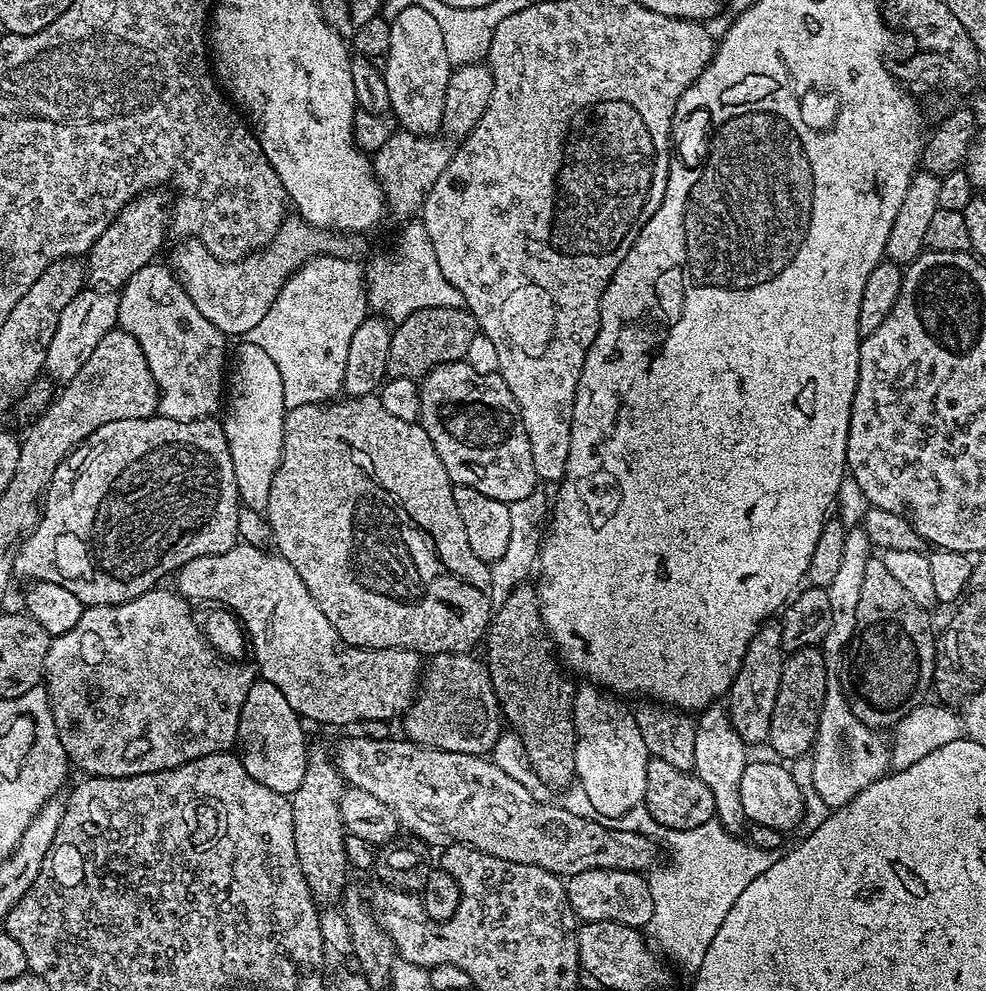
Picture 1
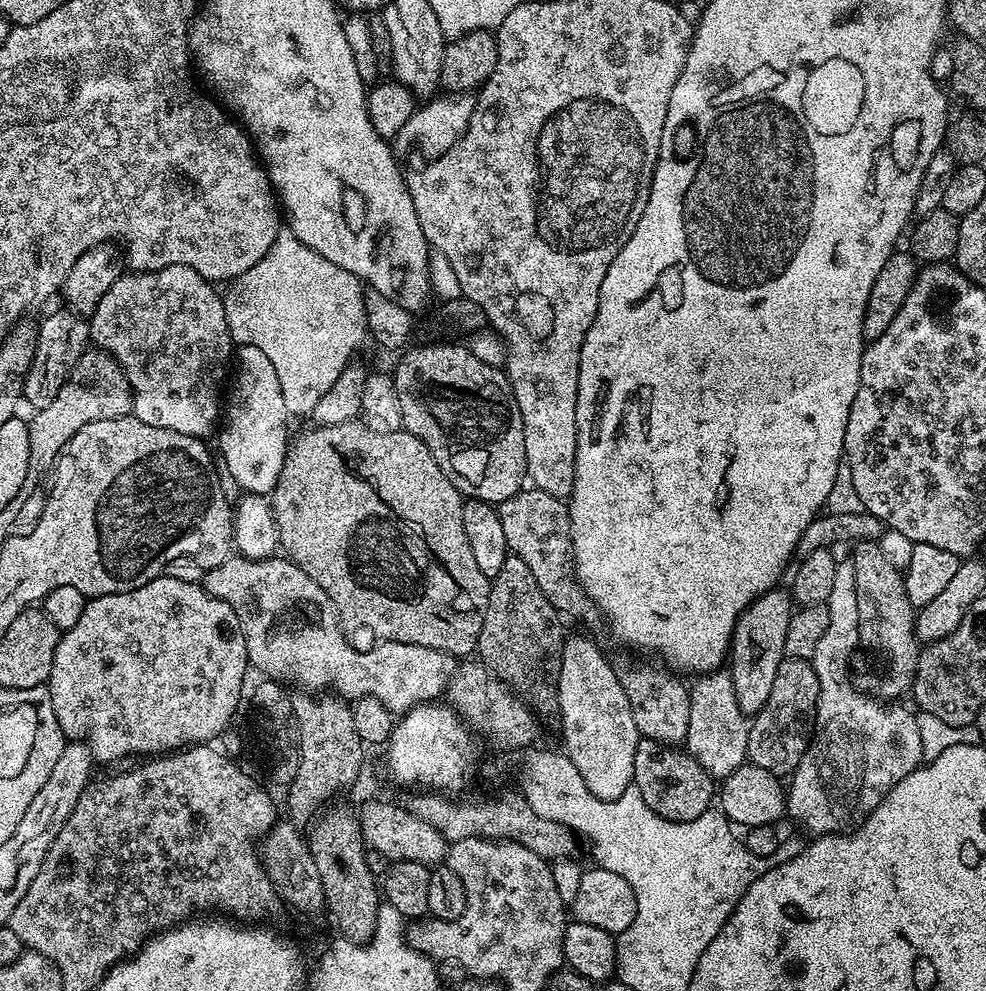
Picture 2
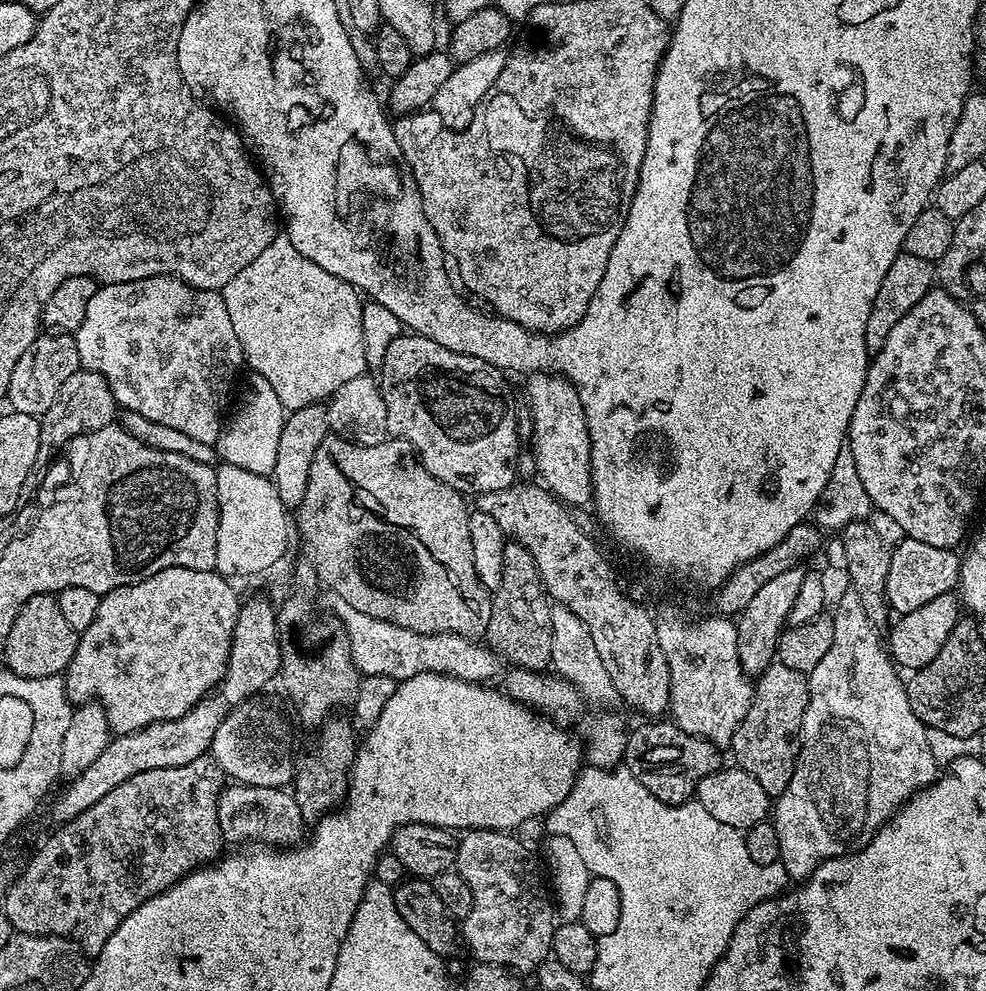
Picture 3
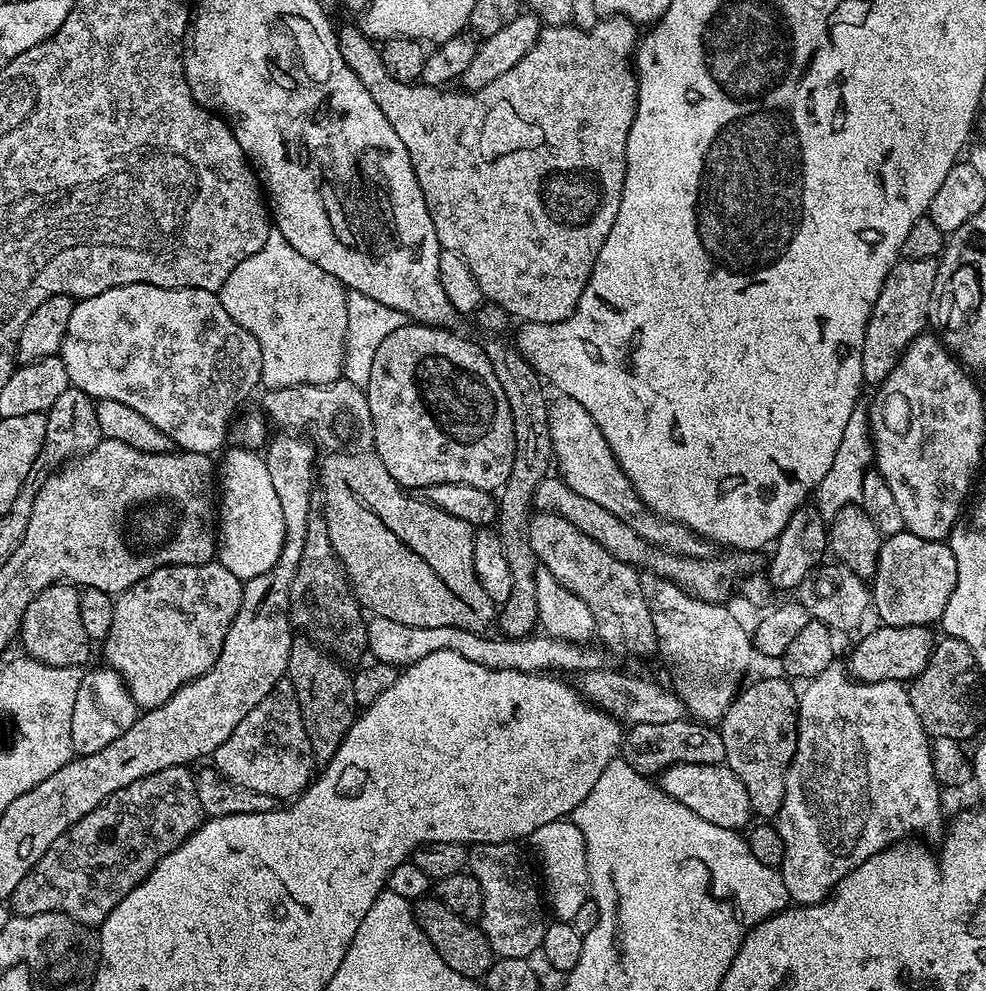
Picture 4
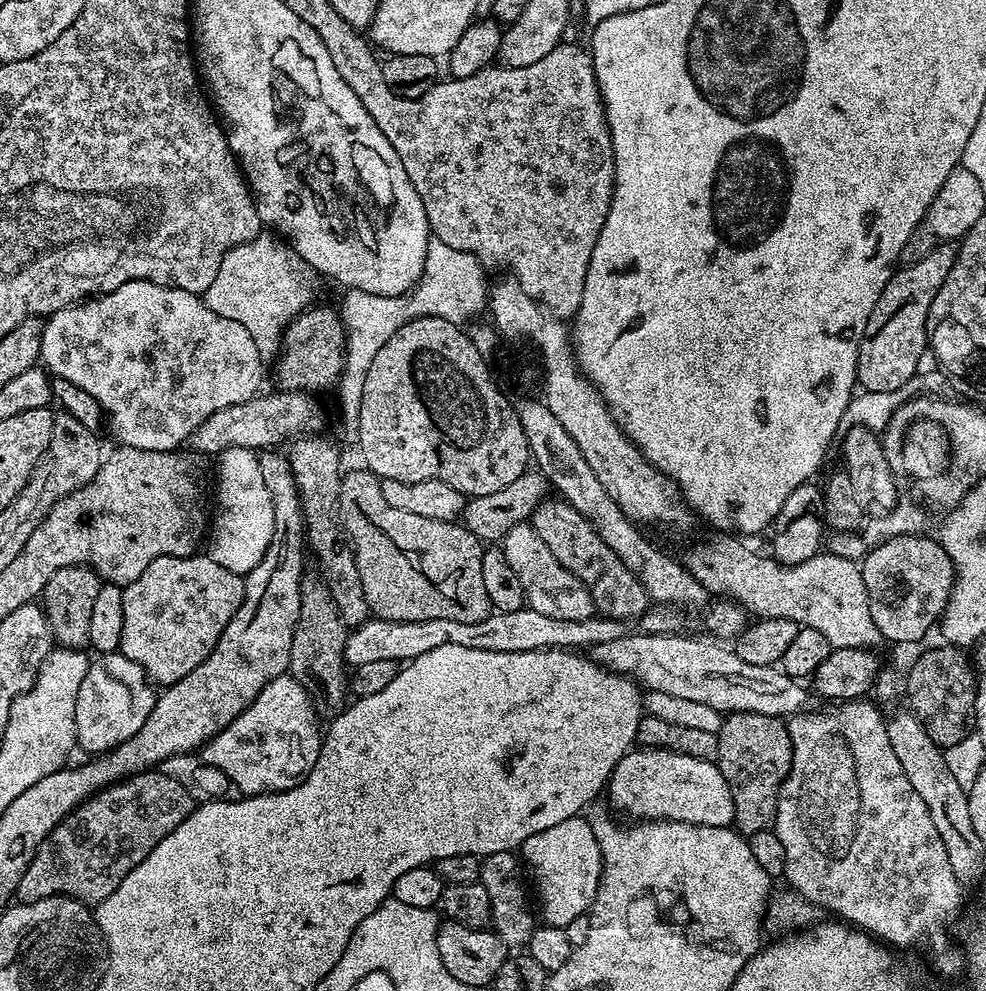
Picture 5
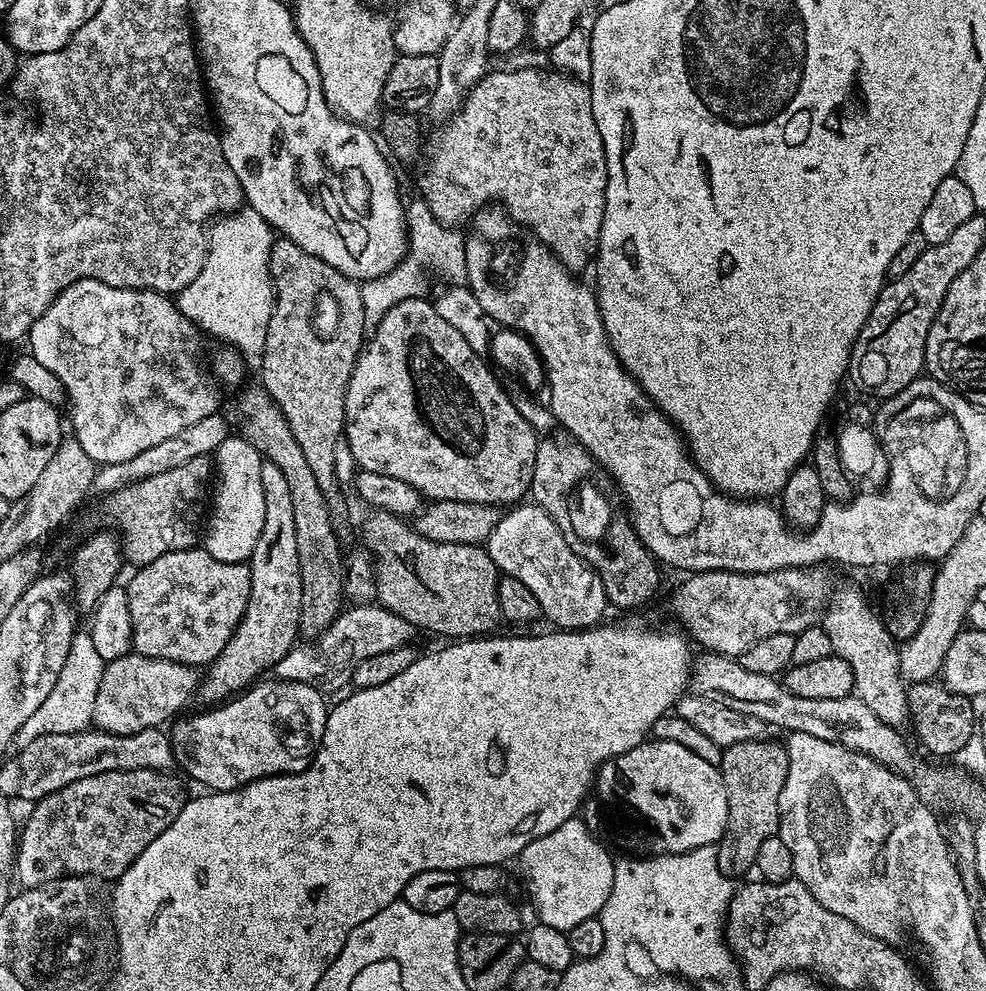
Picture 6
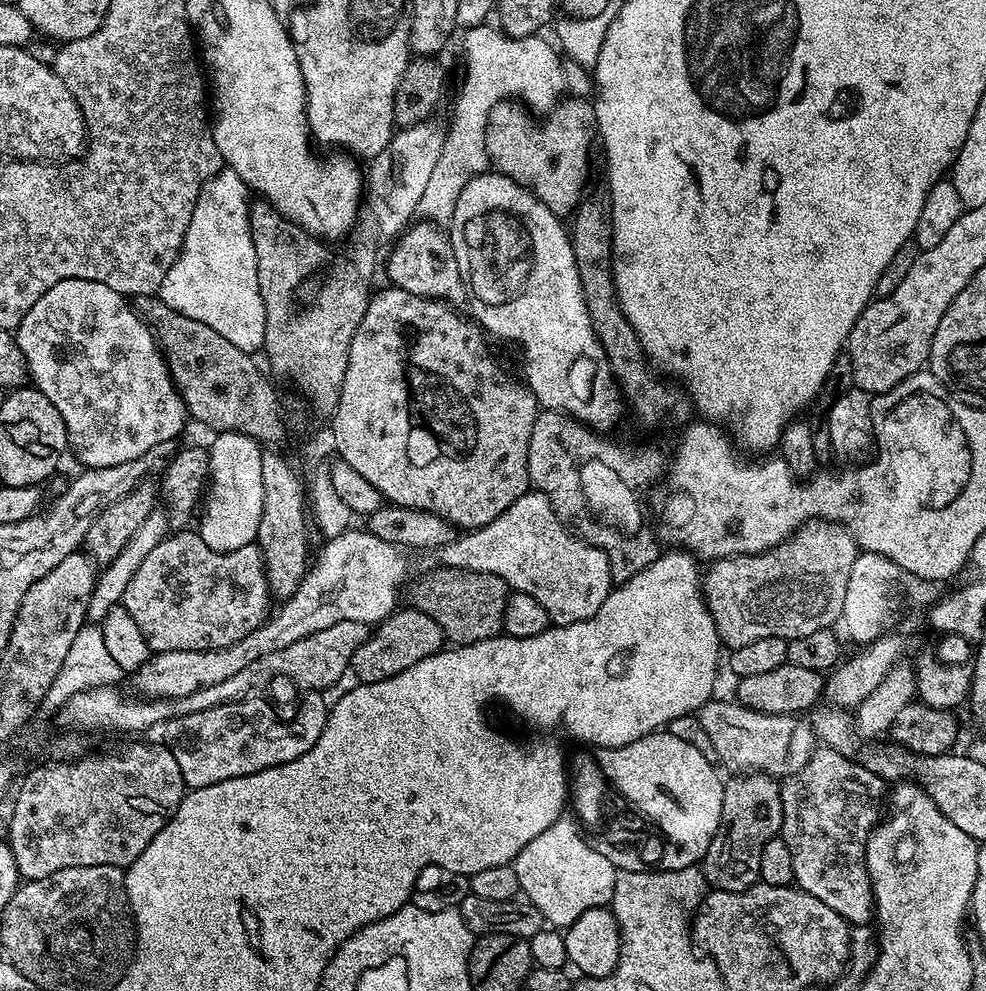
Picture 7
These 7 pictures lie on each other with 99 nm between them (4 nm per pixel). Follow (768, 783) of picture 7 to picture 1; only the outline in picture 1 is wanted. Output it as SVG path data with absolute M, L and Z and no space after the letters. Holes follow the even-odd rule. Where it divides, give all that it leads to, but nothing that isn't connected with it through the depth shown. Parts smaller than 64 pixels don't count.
M819 647L800 648L796 652L785 655L784 669L782 670L782 682L778 682L778 698L774 698L774 715L770 718L770 734L766 741L767 747L772 747L785 761L792 760L795 756L804 757L812 750L816 743L816 731L822 714L822 706L826 698L826 690L830 673L828 673L829 661Z

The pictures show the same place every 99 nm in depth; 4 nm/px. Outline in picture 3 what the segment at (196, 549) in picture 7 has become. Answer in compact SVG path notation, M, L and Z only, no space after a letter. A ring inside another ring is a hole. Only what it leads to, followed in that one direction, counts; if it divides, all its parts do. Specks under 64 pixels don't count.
M167 568L166 570L158 570L158 574L150 574L150 578L146 578L142 582L134 582L130 586L118 586L118 590L103 593L100 597L98 614L94 614L94 622L90 622L90 626L86 626L86 630L80 633L80 641L74 650L74 658L70 658L68 668L62 674L68 699L76 706L98 701L108 719L109 729L116 734L137 732L154 722L182 718L182 714L186 714L202 697L213 691L219 685L220 679L226 674L234 626L238 622L242 603L241 597L236 597L232 584L233 581L229 577L221 576L215 570L207 572L206 570L190 570L189 568Z

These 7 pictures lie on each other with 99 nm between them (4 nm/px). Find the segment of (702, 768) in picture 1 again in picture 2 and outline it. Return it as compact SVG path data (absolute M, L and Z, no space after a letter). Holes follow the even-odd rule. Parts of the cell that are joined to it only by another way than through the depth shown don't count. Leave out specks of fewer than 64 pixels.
M724 670L701 673L689 687L690 715L685 749L716 780L723 780L747 761L749 719L734 697L733 680Z

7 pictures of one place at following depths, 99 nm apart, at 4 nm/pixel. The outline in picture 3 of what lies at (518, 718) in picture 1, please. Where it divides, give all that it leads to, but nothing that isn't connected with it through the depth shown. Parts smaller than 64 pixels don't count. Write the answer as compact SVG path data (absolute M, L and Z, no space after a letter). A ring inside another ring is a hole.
M515 542L505 543L502 550L502 586L492 593L492 613L486 643L509 665L539 672L552 663L552 617L553 605L544 590L534 566L534 557L526 546Z

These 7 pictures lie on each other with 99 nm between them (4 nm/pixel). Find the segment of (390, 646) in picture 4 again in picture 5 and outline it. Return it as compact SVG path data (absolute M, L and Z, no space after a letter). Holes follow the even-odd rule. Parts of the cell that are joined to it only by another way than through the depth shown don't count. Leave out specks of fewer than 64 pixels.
M626 634L622 638L614 638L614 642L598 642L590 648L590 659L602 665L608 672L616 672L626 676L643 686L648 692L675 694L677 698L691 698L694 702L703 702L706 706L714 706L721 714L734 712L754 712L767 716L791 718L807 709L809 689L803 688L799 679L788 676L776 666L750 666L750 662L742 662L731 647L723 648L723 643L704 636L680 636L681 634Z

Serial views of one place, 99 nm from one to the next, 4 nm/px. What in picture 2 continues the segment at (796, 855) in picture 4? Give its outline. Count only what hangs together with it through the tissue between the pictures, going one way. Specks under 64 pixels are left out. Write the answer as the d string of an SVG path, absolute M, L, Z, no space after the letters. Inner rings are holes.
M844 558L839 561L834 570L834 586L830 590L830 598L827 602L828 613L830 614L830 622L826 626L822 638L818 642L818 646L814 649L811 661L814 666L814 674L818 674L818 702L816 703L816 720L812 723L812 734L808 742L806 754L802 754L802 762L798 762L798 766L790 774L790 781L786 788L786 812L790 817L793 816L806 831L812 832L813 837L831 836L838 832L848 832L857 822L864 820L876 809L882 802L882 798L886 798L886 794L898 783L902 778L906 778L906 774L910 774L919 768L924 755L922 754L922 737L918 735L918 722L911 707L903 708L900 702L885 702L876 699L875 696L868 696L865 692L859 692L852 685L850 679L850 661L852 653L856 651L856 643L858 642L858 590L854 590L854 566L851 559Z

